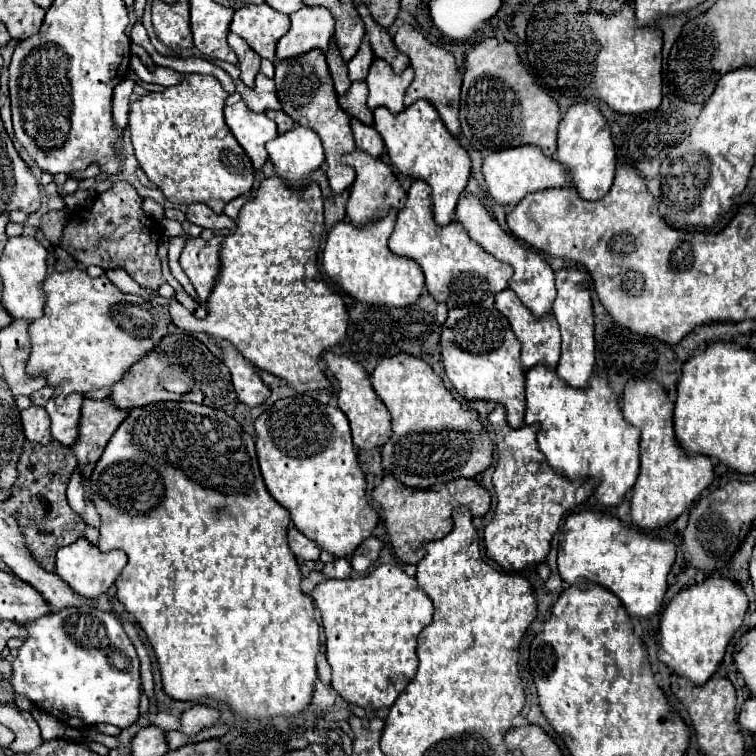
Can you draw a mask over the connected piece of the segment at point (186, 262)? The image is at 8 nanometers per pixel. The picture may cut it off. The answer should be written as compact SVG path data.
M213 236L211 240L189 238L179 258L181 268L189 276L201 302L207 302L213 282L217 280L221 240L221 236Z

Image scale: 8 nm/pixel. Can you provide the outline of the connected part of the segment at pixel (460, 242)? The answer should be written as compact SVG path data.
M421 180L411 184L405 208L397 214L395 230L389 238L389 250L397 256L415 260L425 274L425 286L429 294L437 302L445 302L447 308L493 308L495 296L509 286L513 268L479 248L479 244L467 236L459 222L451 222L445 228L437 226L431 214L429 192L431 188Z

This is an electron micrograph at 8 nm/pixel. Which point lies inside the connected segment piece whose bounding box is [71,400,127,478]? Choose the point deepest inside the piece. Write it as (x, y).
(99, 419)

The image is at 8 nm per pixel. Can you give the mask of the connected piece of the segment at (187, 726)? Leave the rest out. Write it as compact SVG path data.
M193 706L191 710L187 710L181 716L181 726L179 732L187 734L187 736L197 736L201 730L211 728L215 722L219 720L219 712L207 706Z

